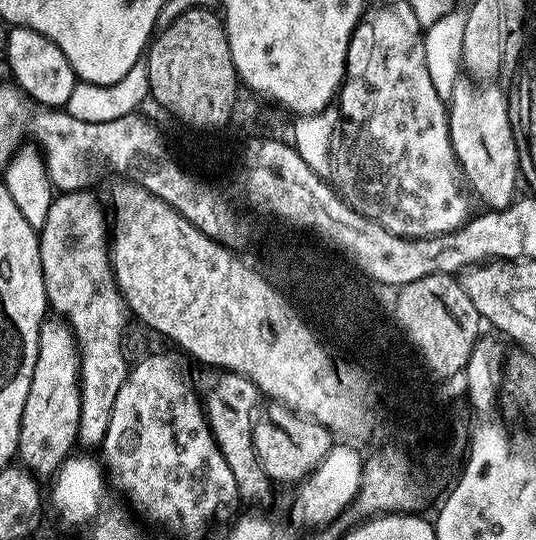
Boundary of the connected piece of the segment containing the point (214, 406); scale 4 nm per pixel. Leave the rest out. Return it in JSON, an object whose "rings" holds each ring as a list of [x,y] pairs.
{"rings":[[[225,374],[222,377],[222,380],[209,380],[205,384],[203,407],[209,428],[213,431],[218,446],[221,447],[221,453],[227,458],[227,466],[231,466],[231,474],[235,474],[238,493],[244,499],[246,496],[249,500],[261,500],[268,494],[271,481],[263,466],[257,463],[257,456],[253,452],[251,429],[263,396],[257,391],[257,387],[243,376]]]}

